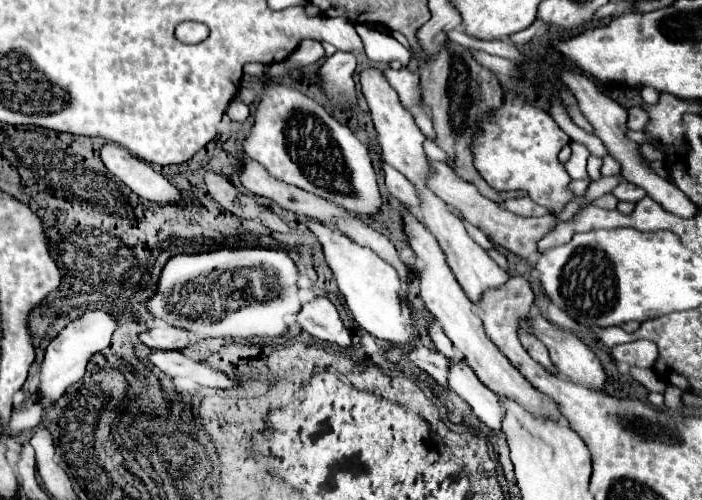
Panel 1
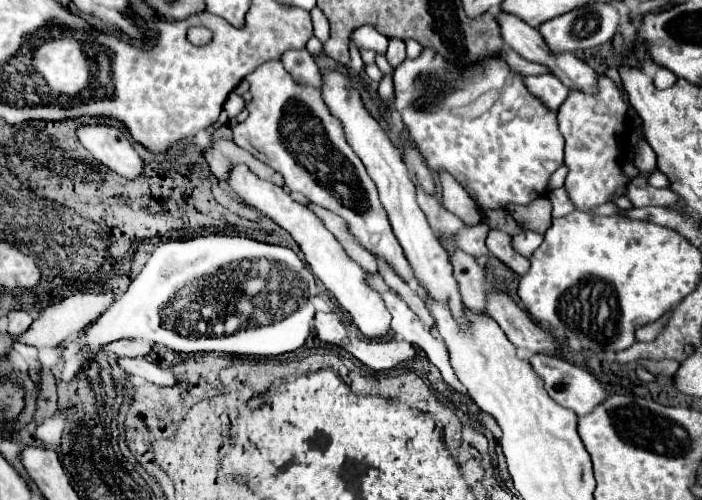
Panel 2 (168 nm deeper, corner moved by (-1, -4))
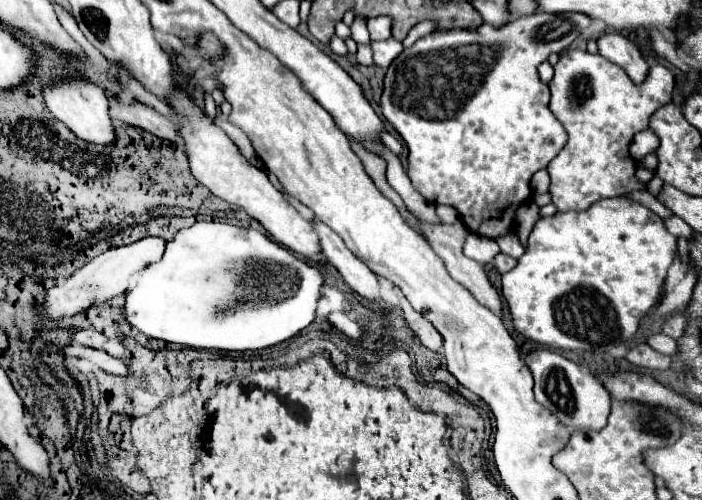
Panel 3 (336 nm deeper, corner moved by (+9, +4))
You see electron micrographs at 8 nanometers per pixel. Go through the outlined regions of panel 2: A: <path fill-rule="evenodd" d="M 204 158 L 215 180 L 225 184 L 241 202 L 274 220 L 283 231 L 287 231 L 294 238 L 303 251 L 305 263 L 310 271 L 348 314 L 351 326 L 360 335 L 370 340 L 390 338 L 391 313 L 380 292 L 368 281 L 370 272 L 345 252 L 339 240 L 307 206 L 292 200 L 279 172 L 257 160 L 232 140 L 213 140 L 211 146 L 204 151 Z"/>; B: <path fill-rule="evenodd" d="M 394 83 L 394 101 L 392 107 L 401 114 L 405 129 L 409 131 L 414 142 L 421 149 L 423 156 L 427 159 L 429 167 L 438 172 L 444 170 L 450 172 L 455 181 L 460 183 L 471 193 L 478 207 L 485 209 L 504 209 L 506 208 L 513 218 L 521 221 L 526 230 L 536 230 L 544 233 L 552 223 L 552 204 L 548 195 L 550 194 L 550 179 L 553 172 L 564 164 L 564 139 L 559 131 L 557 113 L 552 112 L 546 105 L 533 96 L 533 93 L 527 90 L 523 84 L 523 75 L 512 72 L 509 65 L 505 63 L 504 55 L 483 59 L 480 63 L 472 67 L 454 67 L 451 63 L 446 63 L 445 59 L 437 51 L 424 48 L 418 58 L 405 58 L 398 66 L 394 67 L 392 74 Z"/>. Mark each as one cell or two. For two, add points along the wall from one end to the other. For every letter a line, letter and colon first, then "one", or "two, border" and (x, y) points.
A: two, border (226, 184), (230, 171), (237, 164), (242, 163), (261, 179), (268, 180), (284, 188)
B: two, border (547, 197), (541, 195), (525, 204), (509, 202), (504, 207)

